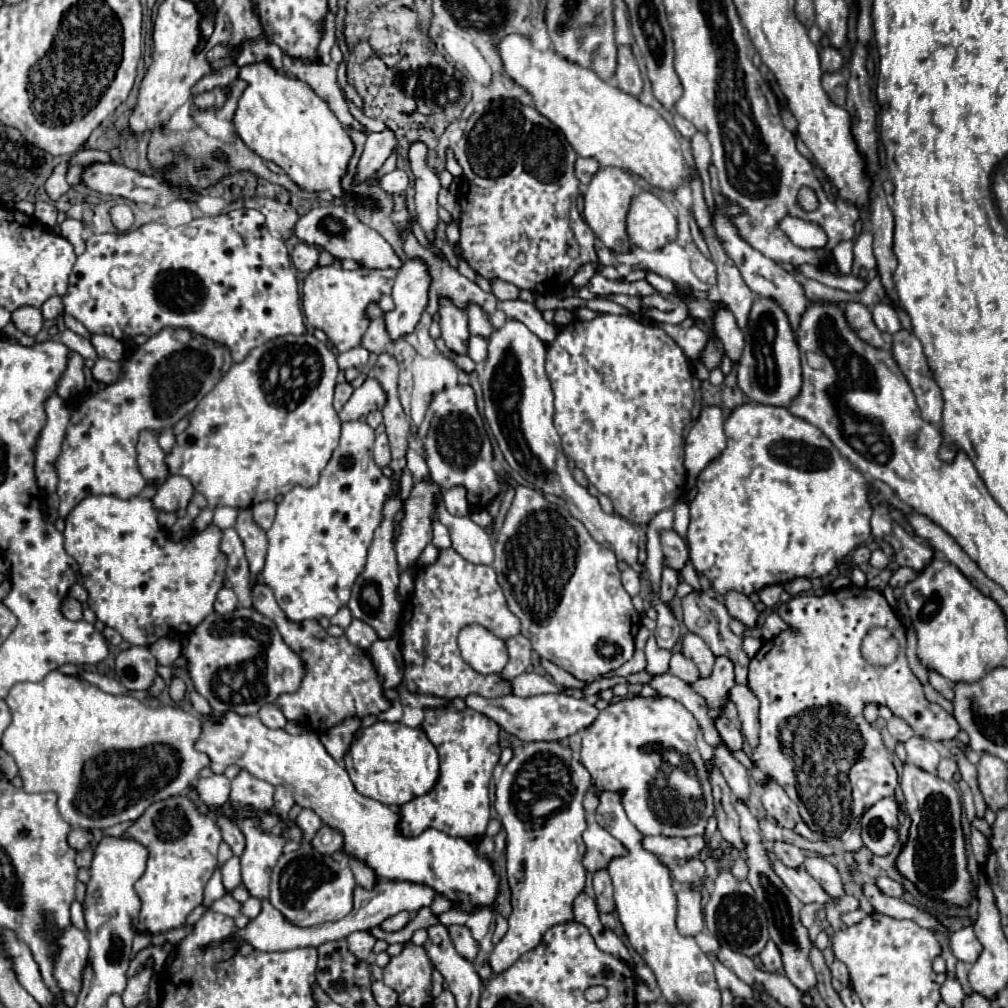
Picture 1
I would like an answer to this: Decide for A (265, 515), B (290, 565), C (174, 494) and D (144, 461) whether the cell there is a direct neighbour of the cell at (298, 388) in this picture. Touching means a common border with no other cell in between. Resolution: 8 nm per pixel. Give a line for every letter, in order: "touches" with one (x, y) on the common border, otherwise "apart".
A: touches (263, 501)
B: touches (320, 472)
C: touches (185, 478)
D: touches (168, 465)

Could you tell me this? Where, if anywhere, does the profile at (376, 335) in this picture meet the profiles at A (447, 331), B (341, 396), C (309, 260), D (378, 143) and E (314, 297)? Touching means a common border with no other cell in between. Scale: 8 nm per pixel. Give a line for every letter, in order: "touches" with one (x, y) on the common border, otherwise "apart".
A: apart
B: apart
C: apart
D: apart
E: touches (364, 333)

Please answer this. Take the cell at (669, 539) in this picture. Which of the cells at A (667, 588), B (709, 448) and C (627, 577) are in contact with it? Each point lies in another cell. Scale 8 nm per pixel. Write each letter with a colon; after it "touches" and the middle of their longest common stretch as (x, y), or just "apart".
A: touches (670, 565)
B: apart
C: apart

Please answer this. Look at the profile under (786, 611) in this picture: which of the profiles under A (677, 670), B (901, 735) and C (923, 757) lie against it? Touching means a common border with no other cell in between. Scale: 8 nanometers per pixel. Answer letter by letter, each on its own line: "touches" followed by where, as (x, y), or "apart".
A: apart
B: touches (906, 722)
C: touches (927, 738)

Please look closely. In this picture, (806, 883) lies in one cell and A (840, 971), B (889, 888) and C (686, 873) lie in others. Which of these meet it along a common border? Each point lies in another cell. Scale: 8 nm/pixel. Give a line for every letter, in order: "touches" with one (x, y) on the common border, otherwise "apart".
A: apart
B: apart
C: apart

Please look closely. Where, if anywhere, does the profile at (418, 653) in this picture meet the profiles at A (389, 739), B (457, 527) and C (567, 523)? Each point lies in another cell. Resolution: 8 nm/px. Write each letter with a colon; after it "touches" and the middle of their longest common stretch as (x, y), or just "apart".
A: apart
B: touches (467, 559)
C: touches (505, 599)

